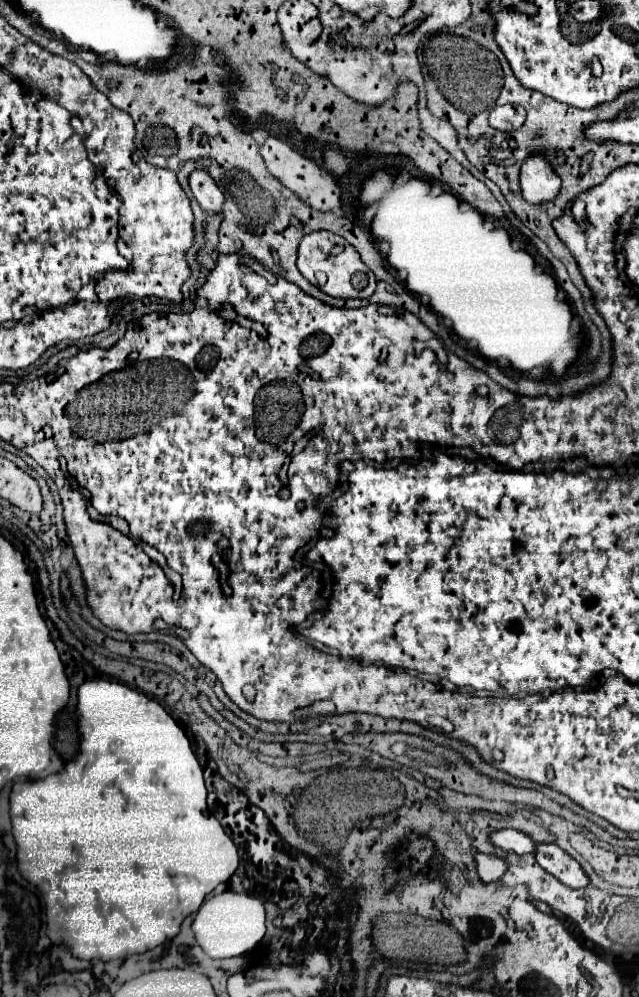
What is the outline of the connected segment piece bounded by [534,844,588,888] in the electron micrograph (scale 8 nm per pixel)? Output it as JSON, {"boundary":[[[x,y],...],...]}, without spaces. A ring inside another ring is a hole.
{"boundary":[[[538,844],[534,858],[546,872],[556,876],[562,884],[566,884],[570,888],[588,886],[588,878],[582,872],[580,864],[572,856],[568,856],[562,848],[558,848],[556,844]]]}

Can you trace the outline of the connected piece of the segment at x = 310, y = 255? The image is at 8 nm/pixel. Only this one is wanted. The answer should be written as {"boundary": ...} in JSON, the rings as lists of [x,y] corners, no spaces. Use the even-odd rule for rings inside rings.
{"boundary":[[[332,232],[306,234],[298,246],[298,270],[300,274],[322,292],[334,298],[370,298],[376,290],[372,270],[360,260],[358,252],[342,238]]]}

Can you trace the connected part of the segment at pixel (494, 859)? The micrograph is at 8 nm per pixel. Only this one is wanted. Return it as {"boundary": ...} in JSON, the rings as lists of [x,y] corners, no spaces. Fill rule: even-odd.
{"boundary":[[[476,854],[474,856],[476,860],[476,870],[478,870],[478,876],[484,884],[492,884],[496,882],[504,870],[506,870],[506,862],[500,858],[500,856],[488,856],[488,854]]]}

